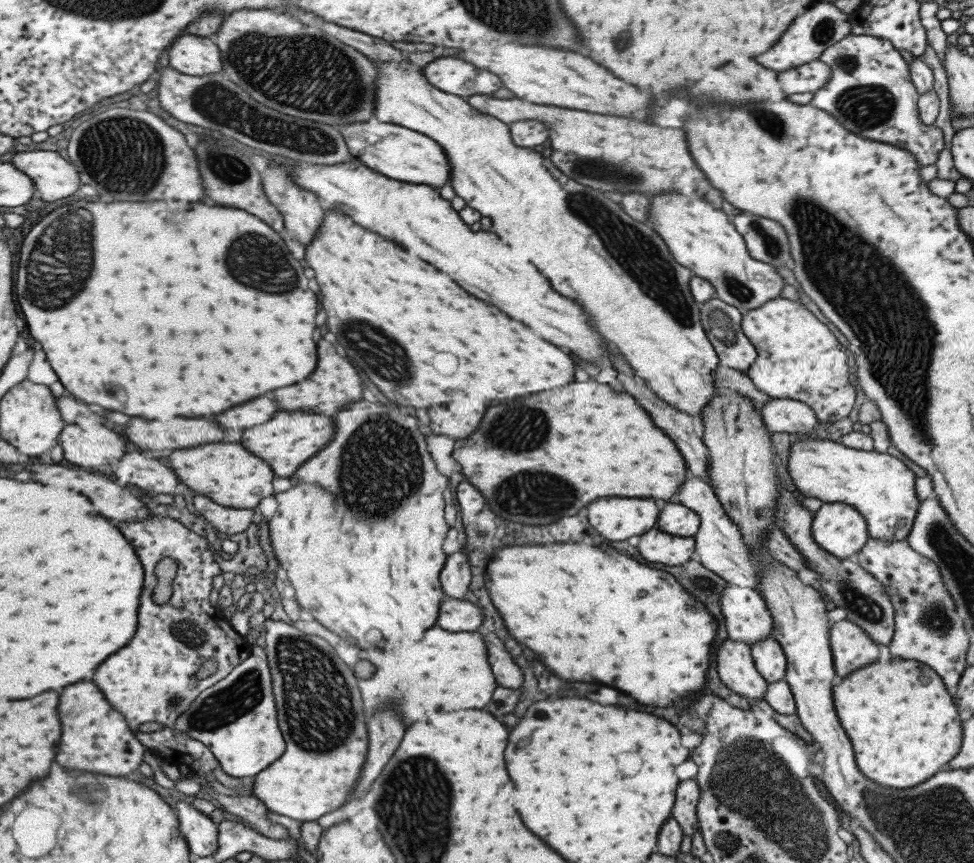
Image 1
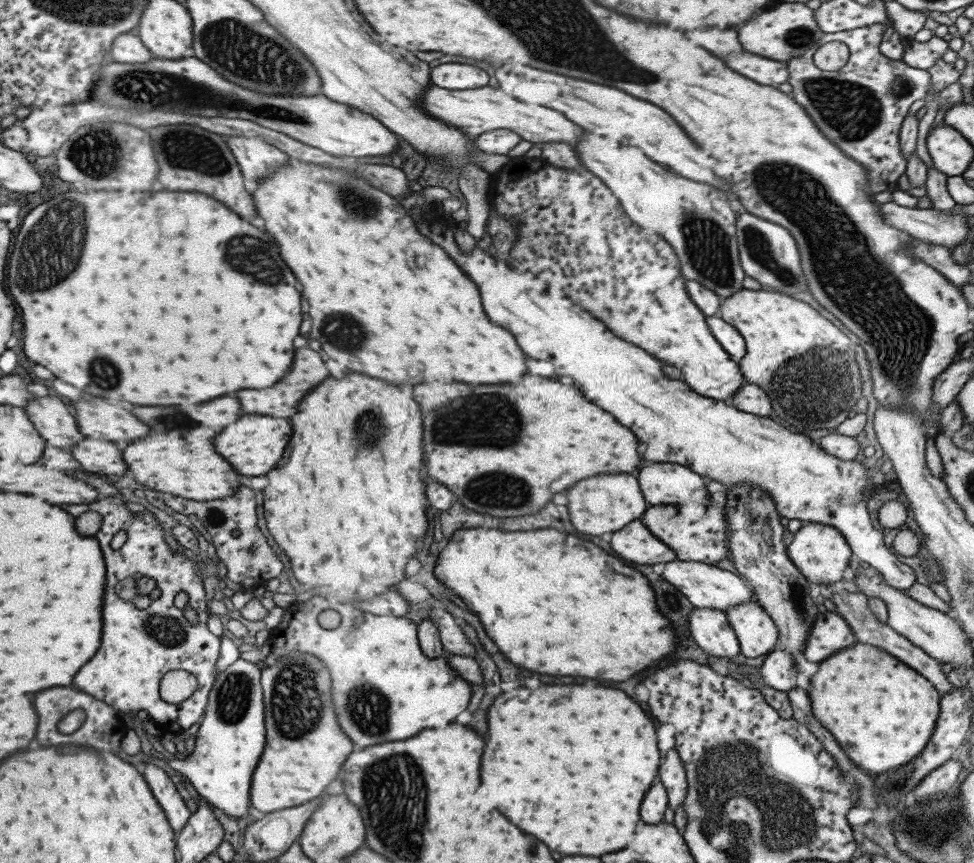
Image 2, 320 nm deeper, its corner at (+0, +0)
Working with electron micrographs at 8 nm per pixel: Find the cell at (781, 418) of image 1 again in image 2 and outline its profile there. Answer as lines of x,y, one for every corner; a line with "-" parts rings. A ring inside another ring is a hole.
747,382
741,384
735,394
732,394
725,402
741,412
748,412
758,417
767,417
771,412
766,392
763,392
763,389
756,384

